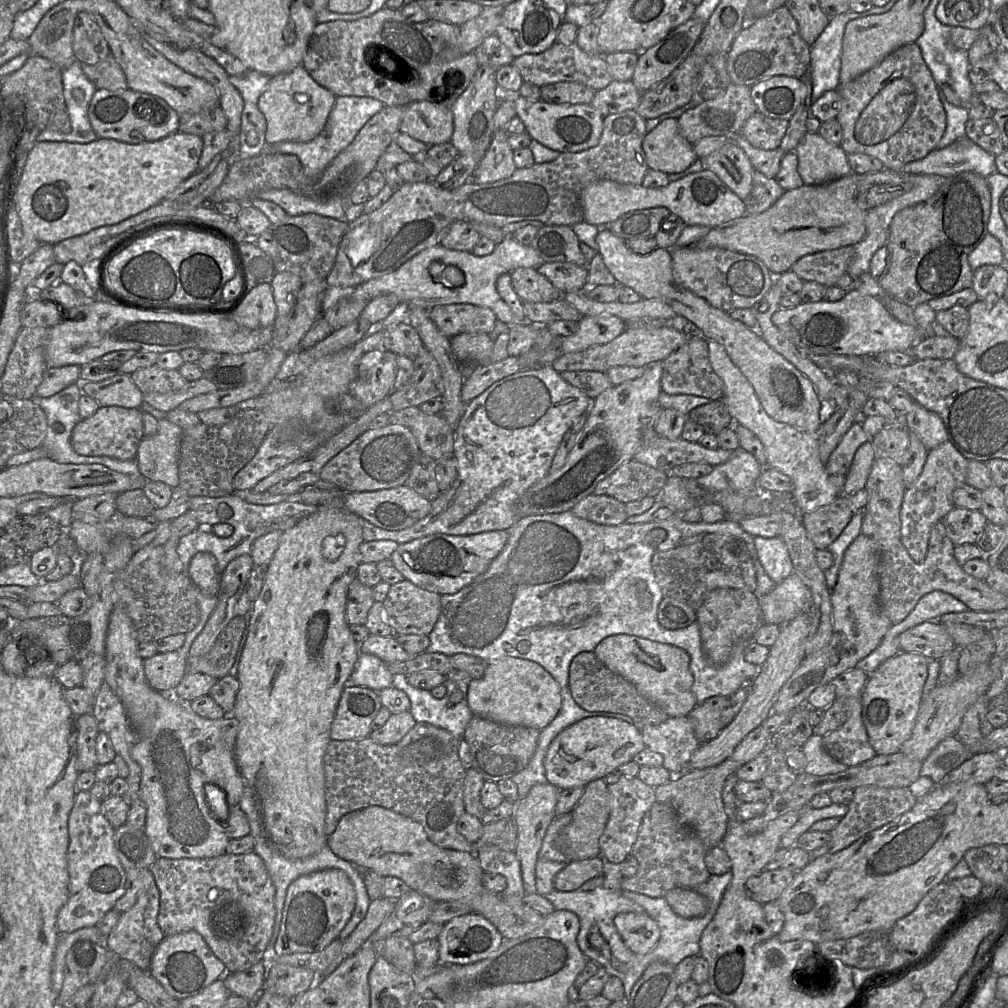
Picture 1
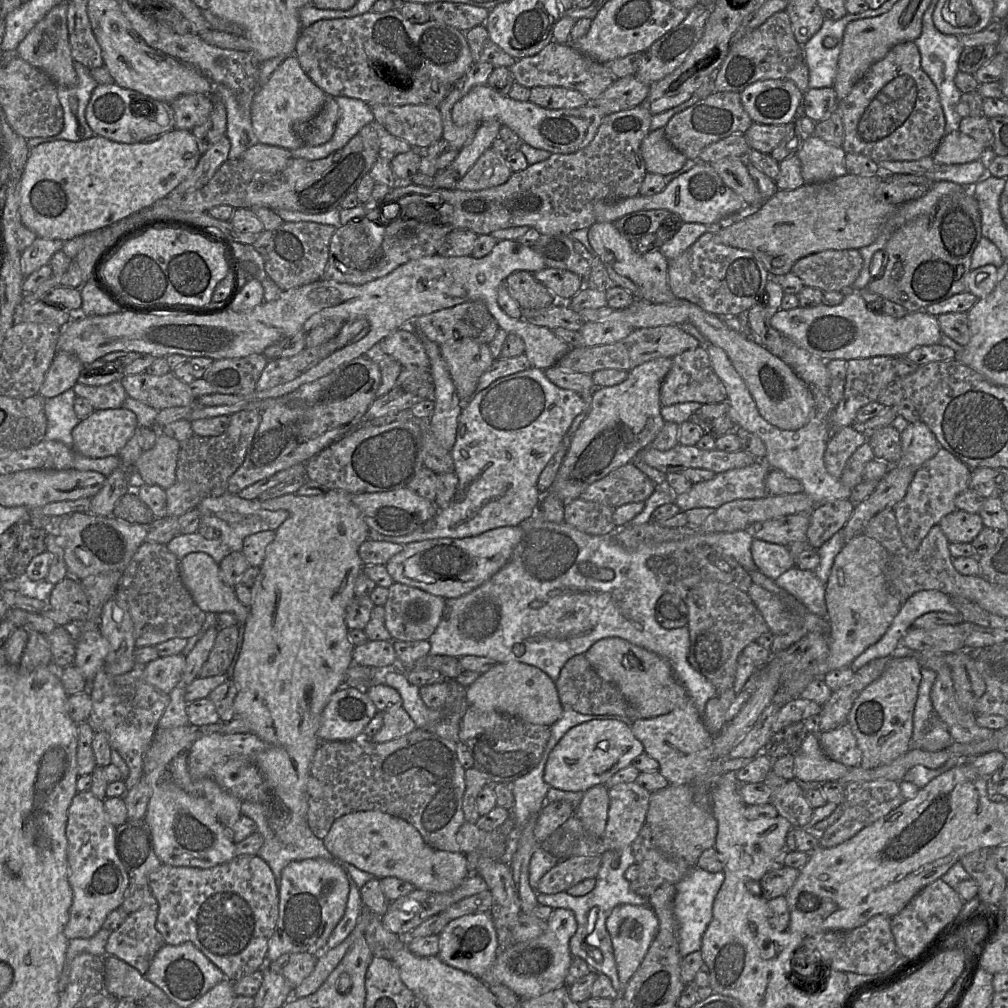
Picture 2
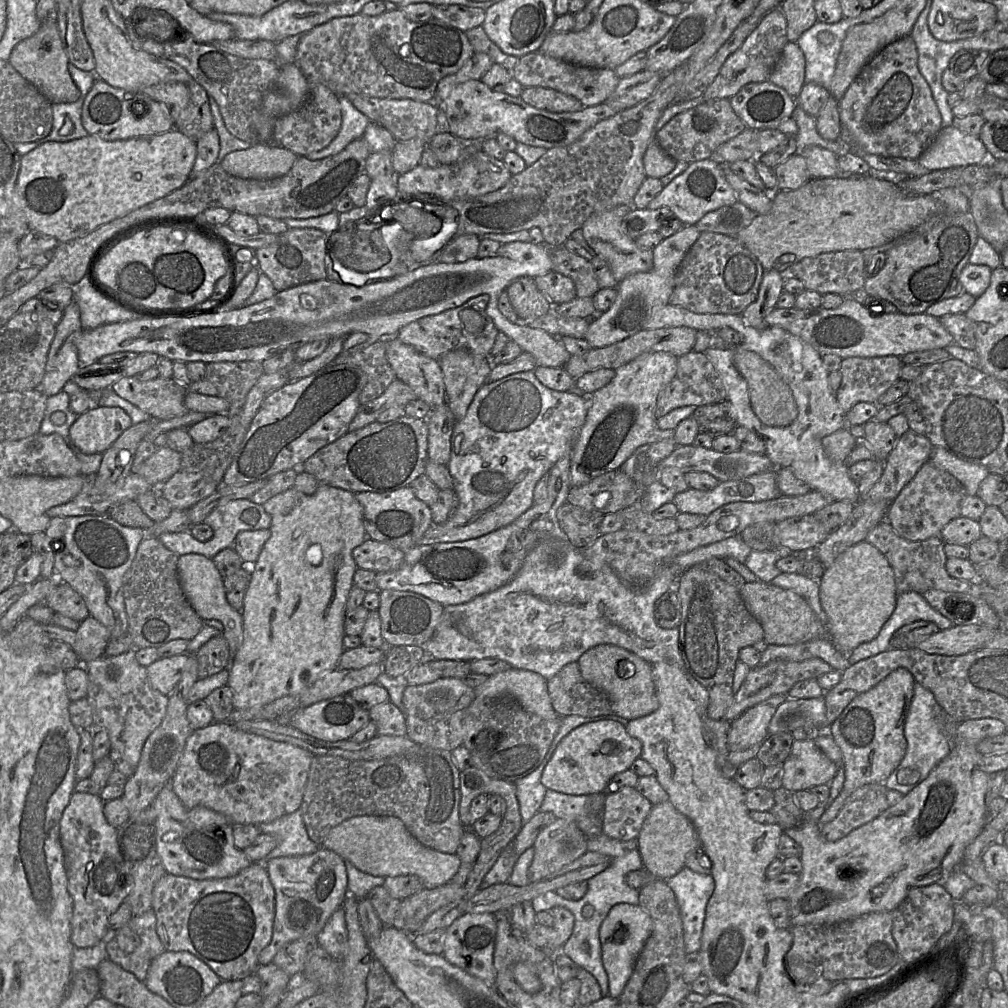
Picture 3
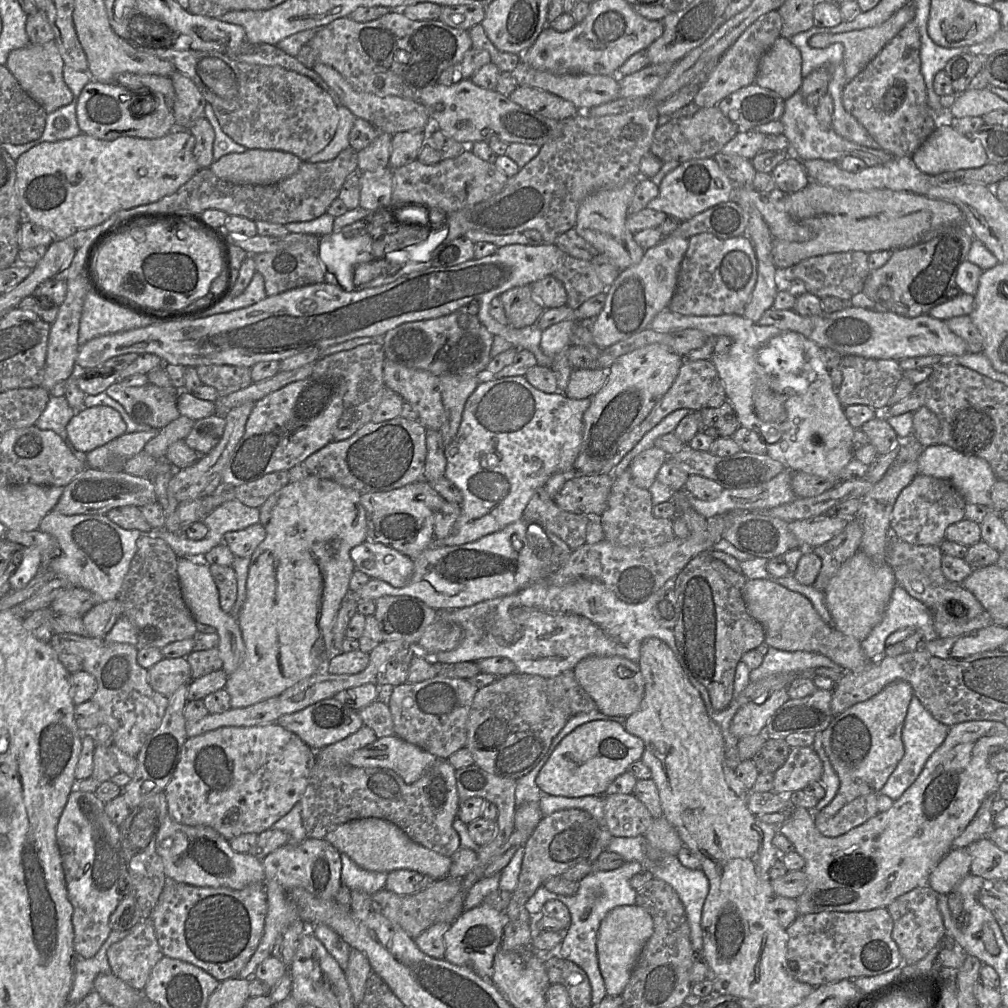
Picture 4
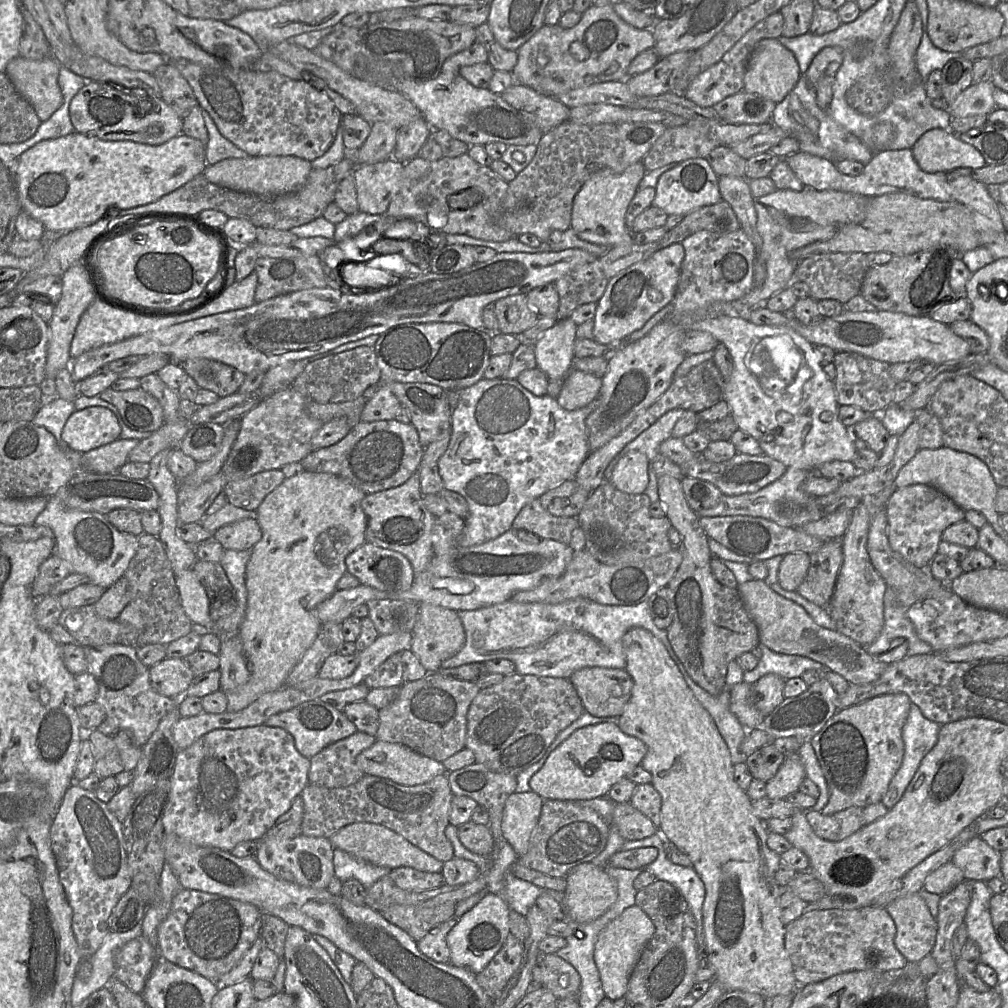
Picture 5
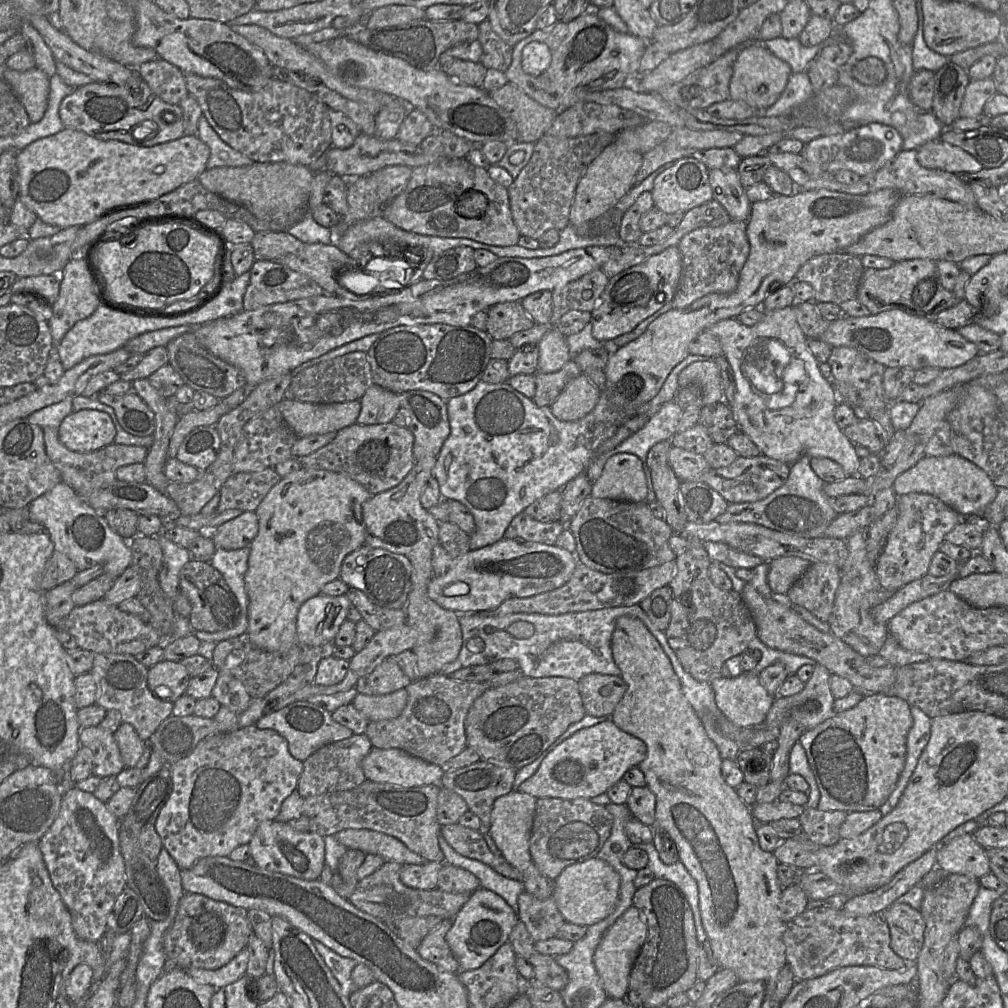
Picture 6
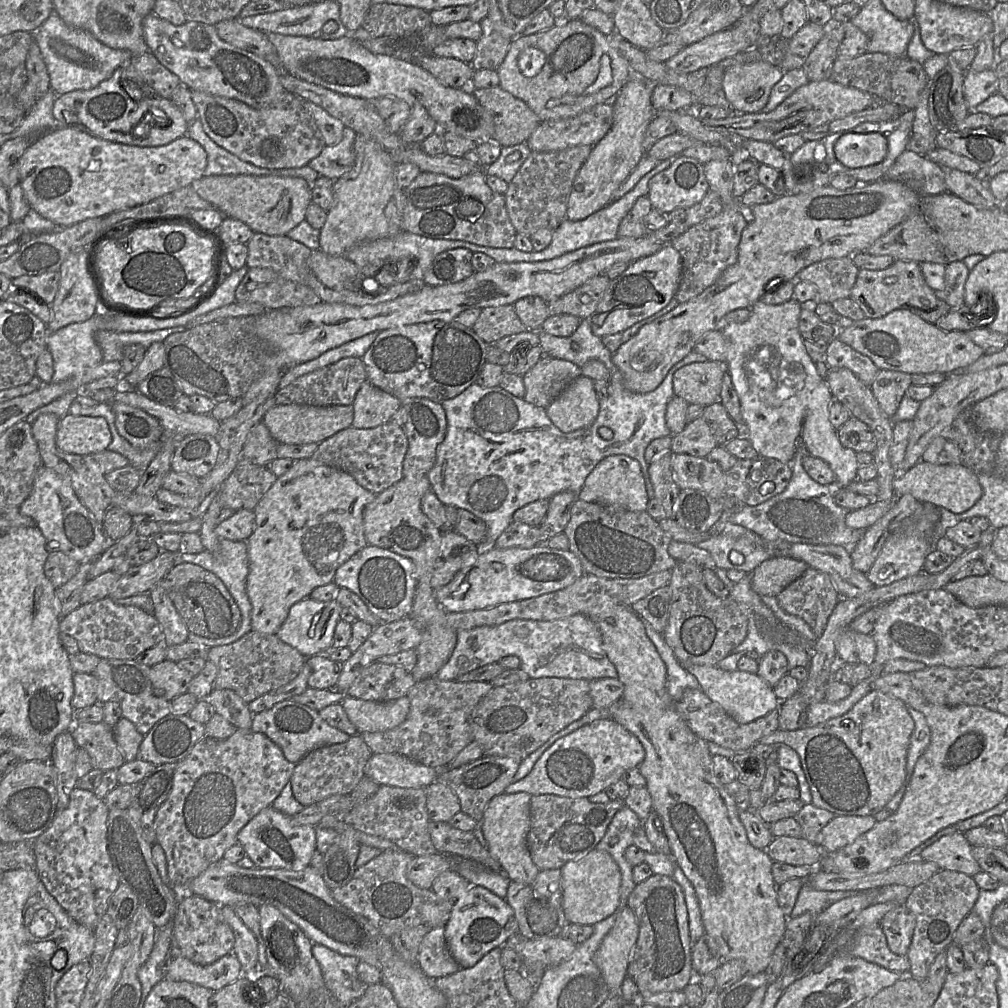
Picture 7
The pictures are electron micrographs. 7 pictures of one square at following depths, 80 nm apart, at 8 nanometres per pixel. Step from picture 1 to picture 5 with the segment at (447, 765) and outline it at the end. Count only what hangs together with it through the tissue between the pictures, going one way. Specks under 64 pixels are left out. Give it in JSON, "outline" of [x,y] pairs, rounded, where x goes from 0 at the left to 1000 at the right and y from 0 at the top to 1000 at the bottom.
{"outline":[[[443,767],[421,778],[402,780],[387,773],[362,768],[353,777],[324,782],[306,777],[300,787],[302,806],[299,824],[303,829],[327,831],[339,820],[365,815],[379,818],[429,850],[441,856],[450,850],[449,838],[441,828],[449,787]]]}

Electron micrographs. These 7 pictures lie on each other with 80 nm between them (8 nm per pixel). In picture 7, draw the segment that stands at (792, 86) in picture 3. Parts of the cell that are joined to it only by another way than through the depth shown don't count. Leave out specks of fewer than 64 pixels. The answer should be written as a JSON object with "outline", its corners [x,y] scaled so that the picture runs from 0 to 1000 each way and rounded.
{"outline":[[[760,61],[729,63],[718,71],[716,90],[730,112],[752,112],[778,70]]]}

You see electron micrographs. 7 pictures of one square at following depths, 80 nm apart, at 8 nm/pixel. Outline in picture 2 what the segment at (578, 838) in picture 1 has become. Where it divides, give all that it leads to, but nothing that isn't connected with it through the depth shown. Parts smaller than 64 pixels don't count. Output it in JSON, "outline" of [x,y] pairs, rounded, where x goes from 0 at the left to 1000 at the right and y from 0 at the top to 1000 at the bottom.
{"outline":[[[600,778],[590,779],[578,787],[569,809],[575,813],[580,825],[587,831],[596,832],[602,817],[604,785]]]}

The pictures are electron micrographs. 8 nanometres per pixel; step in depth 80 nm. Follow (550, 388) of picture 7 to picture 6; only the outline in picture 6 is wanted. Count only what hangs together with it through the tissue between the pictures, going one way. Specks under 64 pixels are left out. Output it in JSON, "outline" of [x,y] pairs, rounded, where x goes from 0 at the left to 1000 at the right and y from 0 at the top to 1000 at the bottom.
{"outline":[[[565,356],[556,367],[531,372],[532,387],[528,397],[534,403],[547,403],[561,383],[576,371],[573,361]]]}

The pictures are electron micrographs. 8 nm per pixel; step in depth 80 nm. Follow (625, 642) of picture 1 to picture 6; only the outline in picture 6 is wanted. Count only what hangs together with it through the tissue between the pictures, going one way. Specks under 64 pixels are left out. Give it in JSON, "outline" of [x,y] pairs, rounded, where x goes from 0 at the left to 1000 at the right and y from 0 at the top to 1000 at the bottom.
{"outline":[[[585,668],[573,679],[581,707],[590,711],[605,711],[622,685],[614,670]]]}

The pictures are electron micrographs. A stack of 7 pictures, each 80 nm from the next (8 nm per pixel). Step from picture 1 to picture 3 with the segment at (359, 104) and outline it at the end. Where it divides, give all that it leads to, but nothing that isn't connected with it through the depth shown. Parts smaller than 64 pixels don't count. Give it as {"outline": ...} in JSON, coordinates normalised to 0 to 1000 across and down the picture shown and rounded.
{"outline":[[[337,95],[335,99],[339,115],[336,131],[325,145],[304,154],[303,156],[307,159],[317,159],[336,152],[347,141],[358,137],[363,126],[368,121],[342,95]]]}

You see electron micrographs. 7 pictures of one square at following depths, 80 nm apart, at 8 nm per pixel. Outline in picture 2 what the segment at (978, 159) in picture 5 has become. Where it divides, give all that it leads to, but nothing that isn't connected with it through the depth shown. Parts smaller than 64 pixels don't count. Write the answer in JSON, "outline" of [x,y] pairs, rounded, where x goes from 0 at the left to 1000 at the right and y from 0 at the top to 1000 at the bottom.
{"outline":[[[950,130],[938,133],[925,154],[934,164],[961,162],[979,156],[979,148],[964,136]]]}

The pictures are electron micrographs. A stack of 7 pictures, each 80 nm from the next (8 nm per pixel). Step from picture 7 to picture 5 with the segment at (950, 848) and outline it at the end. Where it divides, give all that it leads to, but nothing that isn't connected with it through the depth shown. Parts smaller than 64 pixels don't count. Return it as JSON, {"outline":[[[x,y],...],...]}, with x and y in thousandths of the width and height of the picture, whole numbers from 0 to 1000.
{"outline":[[[967,829],[945,848],[943,855],[951,860],[957,872],[981,874],[993,868],[992,845]]]}

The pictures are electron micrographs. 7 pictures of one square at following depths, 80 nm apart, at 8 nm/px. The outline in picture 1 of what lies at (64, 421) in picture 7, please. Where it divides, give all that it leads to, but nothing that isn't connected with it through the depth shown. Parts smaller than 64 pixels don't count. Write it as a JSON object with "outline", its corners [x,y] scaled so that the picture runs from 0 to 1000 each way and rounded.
{"outline":[[[118,403],[98,404],[87,415],[81,416],[72,426],[72,446],[83,452],[106,452],[117,456],[133,456],[142,435],[141,408],[138,405]]]}

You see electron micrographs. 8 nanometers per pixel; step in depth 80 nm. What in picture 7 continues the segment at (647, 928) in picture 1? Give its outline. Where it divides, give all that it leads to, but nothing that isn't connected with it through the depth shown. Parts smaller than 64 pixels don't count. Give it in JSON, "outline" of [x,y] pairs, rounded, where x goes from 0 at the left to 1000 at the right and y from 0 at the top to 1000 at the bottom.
{"outline":[[[619,900],[590,946],[590,955],[608,985],[614,985],[634,928],[630,906]]]}

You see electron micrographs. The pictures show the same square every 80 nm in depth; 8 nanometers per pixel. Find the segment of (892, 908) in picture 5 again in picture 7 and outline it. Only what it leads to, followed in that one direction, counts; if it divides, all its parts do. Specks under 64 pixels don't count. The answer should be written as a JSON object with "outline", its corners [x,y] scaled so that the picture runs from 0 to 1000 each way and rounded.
{"outline":[[[891,898],[877,908],[873,919],[882,941],[888,946],[899,948],[908,921],[907,908],[897,898]]]}

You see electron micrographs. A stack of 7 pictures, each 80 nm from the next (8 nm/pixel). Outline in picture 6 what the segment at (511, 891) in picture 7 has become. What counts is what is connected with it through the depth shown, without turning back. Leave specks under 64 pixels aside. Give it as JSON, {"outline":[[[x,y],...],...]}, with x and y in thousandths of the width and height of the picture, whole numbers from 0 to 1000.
{"outline":[[[523,884],[514,891],[513,911],[519,915],[530,935],[550,931],[562,915],[549,890],[534,892]]]}

